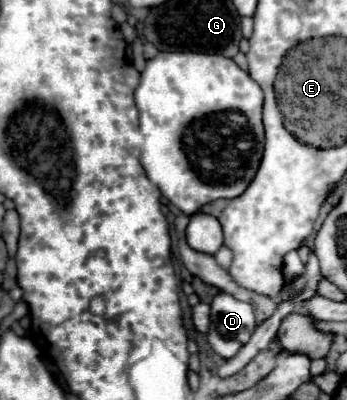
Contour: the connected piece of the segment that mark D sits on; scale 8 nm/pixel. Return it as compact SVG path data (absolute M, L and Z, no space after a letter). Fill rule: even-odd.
M219 293L211 301L211 325L207 341L217 355L231 359L249 341L255 325L253 307L249 303L227 293Z

